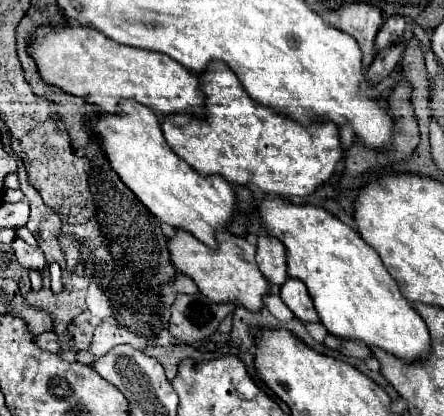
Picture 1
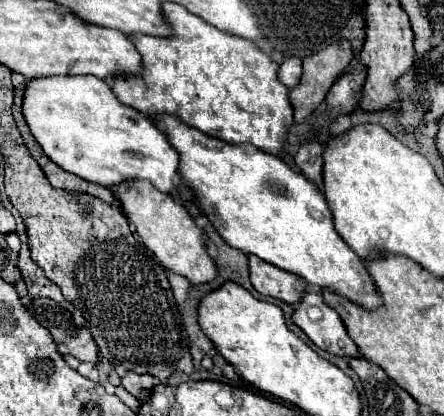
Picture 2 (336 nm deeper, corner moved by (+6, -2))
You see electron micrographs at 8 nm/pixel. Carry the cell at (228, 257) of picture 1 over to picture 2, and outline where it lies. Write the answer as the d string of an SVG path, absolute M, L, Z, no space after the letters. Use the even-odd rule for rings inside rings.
M130 180L112 186L112 194L116 200L120 200L124 216L136 228L136 234L142 238L144 246L154 252L166 270L184 276L192 284L204 284L216 278L216 264L204 250L204 232L194 224L186 208L178 204L174 196L156 190L150 182L144 180Z

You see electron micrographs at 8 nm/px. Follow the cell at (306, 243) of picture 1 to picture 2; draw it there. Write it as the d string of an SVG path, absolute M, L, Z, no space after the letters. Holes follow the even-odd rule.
M156 116L154 124L158 130L162 130L170 146L178 152L178 174L194 190L200 210L206 214L216 232L226 240L226 244L242 252L256 254L260 260L274 264L286 272L298 274L312 286L328 288L340 296L346 296L352 302L364 306L366 310L374 310L382 304L382 298L374 288L364 260L360 260L360 256L356 256L356 252L350 250L350 246L334 230L326 198L300 172L294 172L282 158L262 152L252 144L228 144L192 126L186 126L180 118L174 116Z

